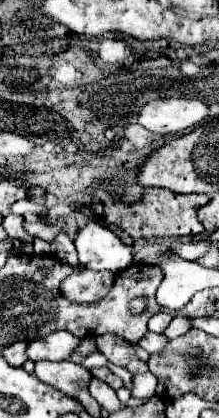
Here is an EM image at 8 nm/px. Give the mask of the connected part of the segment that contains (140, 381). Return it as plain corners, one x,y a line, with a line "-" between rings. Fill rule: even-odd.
137,373
135,375
135,389
131,393
137,399
145,399
145,397
155,395
155,387
157,387
157,377
153,373

